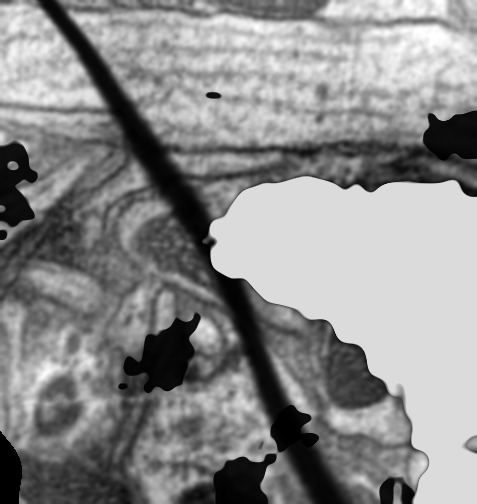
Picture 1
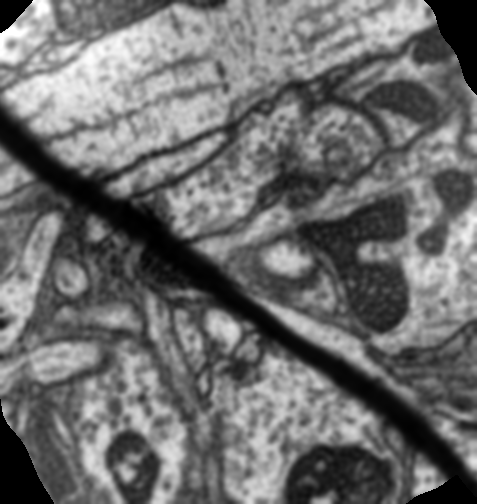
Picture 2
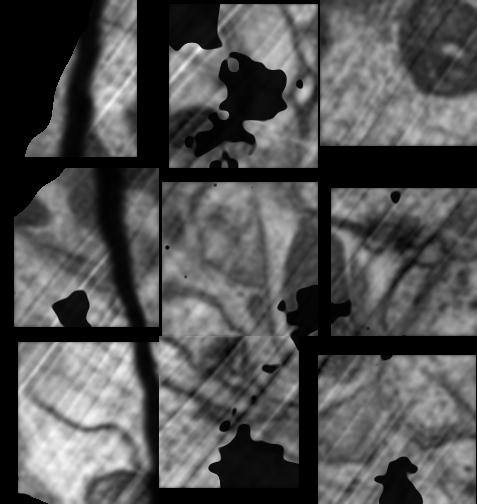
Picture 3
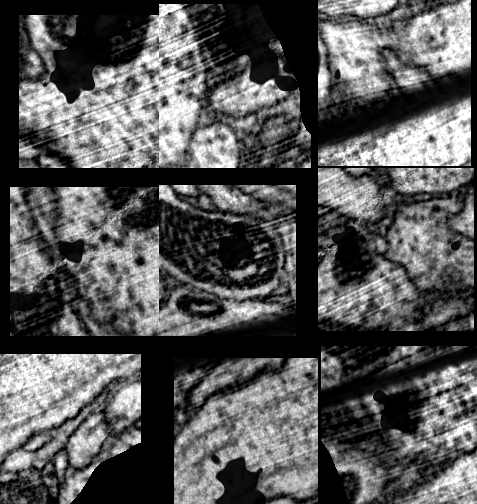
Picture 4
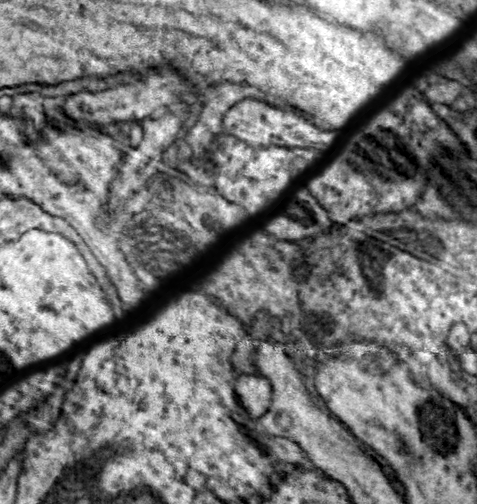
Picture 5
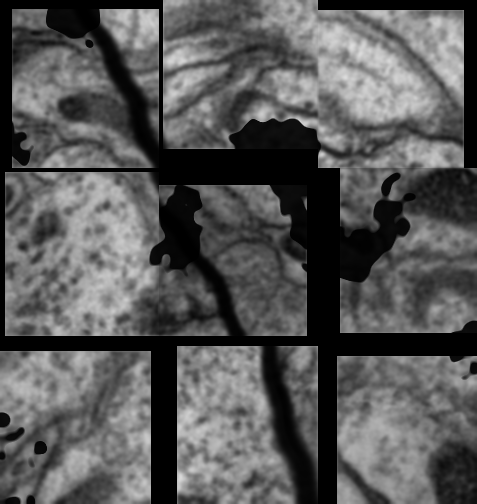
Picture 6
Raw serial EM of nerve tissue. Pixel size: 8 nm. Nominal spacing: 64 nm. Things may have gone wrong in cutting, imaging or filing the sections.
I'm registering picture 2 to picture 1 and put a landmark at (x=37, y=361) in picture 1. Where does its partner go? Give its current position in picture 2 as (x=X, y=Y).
(x=91, y=437)

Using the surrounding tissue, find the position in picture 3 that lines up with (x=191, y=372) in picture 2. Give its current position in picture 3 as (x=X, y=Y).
(x=430, y=275)

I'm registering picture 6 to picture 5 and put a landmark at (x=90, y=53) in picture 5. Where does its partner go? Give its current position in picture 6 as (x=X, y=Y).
(x=135, y=37)

